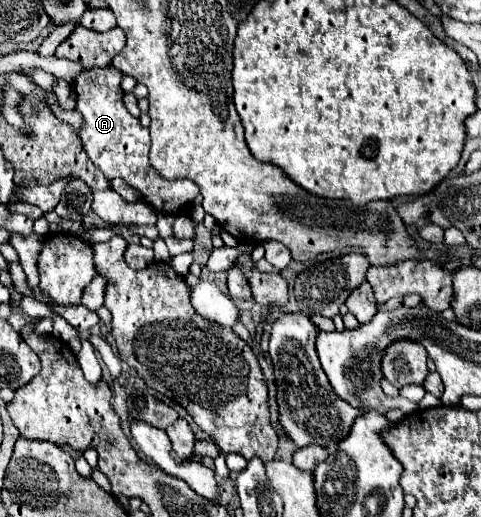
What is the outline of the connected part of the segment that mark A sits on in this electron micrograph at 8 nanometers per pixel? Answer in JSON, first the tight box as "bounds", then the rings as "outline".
{"bounds":[74,69,200,215],"outline":[[[88,69],[74,79],[76,91],[76,109],[84,115],[84,123],[80,129],[82,145],[92,159],[92,163],[104,173],[106,179],[122,177],[128,185],[132,185],[148,205],[152,205],[158,213],[176,215],[182,213],[184,207],[192,205],[194,197],[200,193],[194,181],[188,179],[164,179],[156,169],[152,169],[148,161],[150,153],[150,133],[140,125],[136,117],[132,117],[122,103],[122,87],[120,79],[124,75],[114,69]]]}

